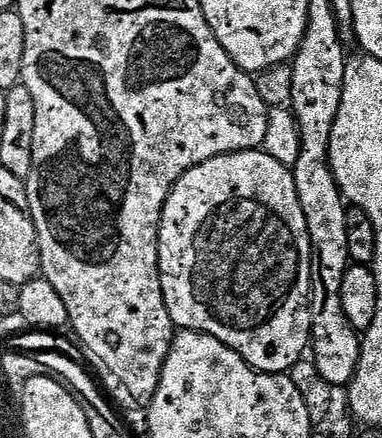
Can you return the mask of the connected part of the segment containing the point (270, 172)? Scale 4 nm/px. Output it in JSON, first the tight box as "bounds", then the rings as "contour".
{"bounds":[155,149,303,374],"contour":[[[262,149],[234,150],[231,154],[215,154],[204,162],[196,162],[190,170],[184,170],[175,179],[163,201],[155,229],[155,249],[157,248],[155,266],[159,293],[163,296],[163,303],[172,323],[179,330],[199,330],[203,334],[221,340],[221,344],[238,352],[254,370],[263,370],[267,374],[290,371],[293,363],[291,349],[295,346],[295,313],[299,310],[298,300],[291,295],[295,290],[295,281],[299,278],[299,250],[295,247],[295,230],[303,229],[303,213],[291,185],[291,173],[288,167]]]}

